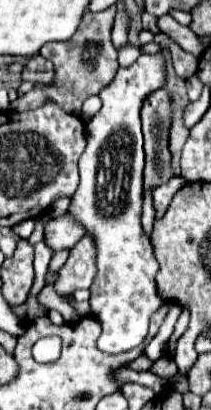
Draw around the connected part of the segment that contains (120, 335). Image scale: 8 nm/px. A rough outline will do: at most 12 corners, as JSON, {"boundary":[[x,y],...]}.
{"boundary":[[140,55],[100,91],[68,213],[94,239],[98,349],[162,305],[142,229],[140,107],[166,81]]}

